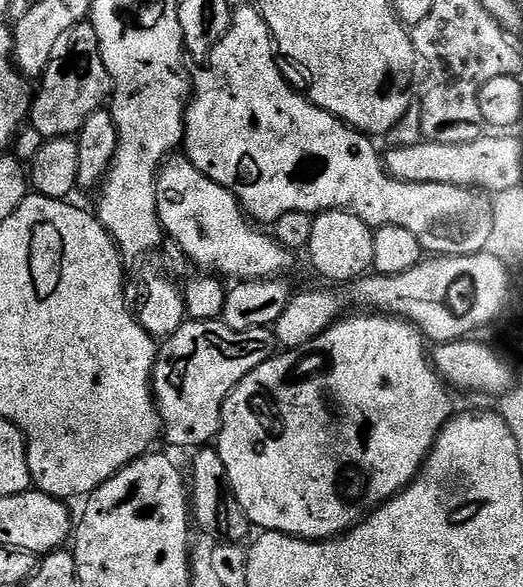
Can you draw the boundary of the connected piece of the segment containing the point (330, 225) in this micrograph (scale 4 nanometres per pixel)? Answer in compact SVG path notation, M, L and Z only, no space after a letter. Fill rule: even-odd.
M326 210L312 219L314 232L306 247L312 266L328 284L351 284L372 270L374 230L348 210ZM340 282L340 283L336 283Z

